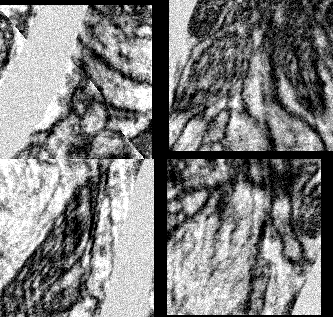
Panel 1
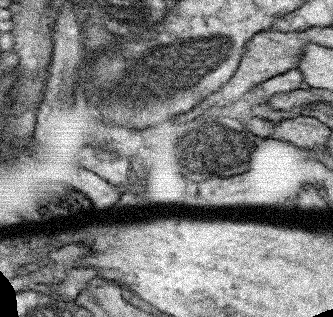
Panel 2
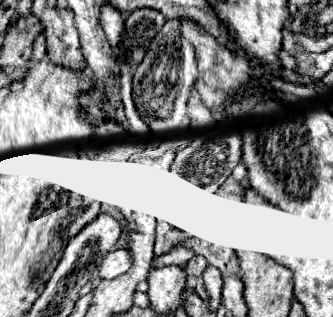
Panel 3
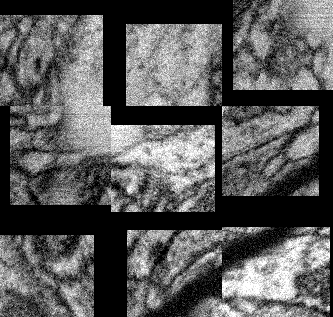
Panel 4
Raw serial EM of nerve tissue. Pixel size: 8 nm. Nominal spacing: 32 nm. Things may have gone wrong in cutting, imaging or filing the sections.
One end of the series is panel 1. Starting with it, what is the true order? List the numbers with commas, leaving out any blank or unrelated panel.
1, 2, 4, 3

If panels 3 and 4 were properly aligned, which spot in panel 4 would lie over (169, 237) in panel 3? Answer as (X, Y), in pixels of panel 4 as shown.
(256, 161)

